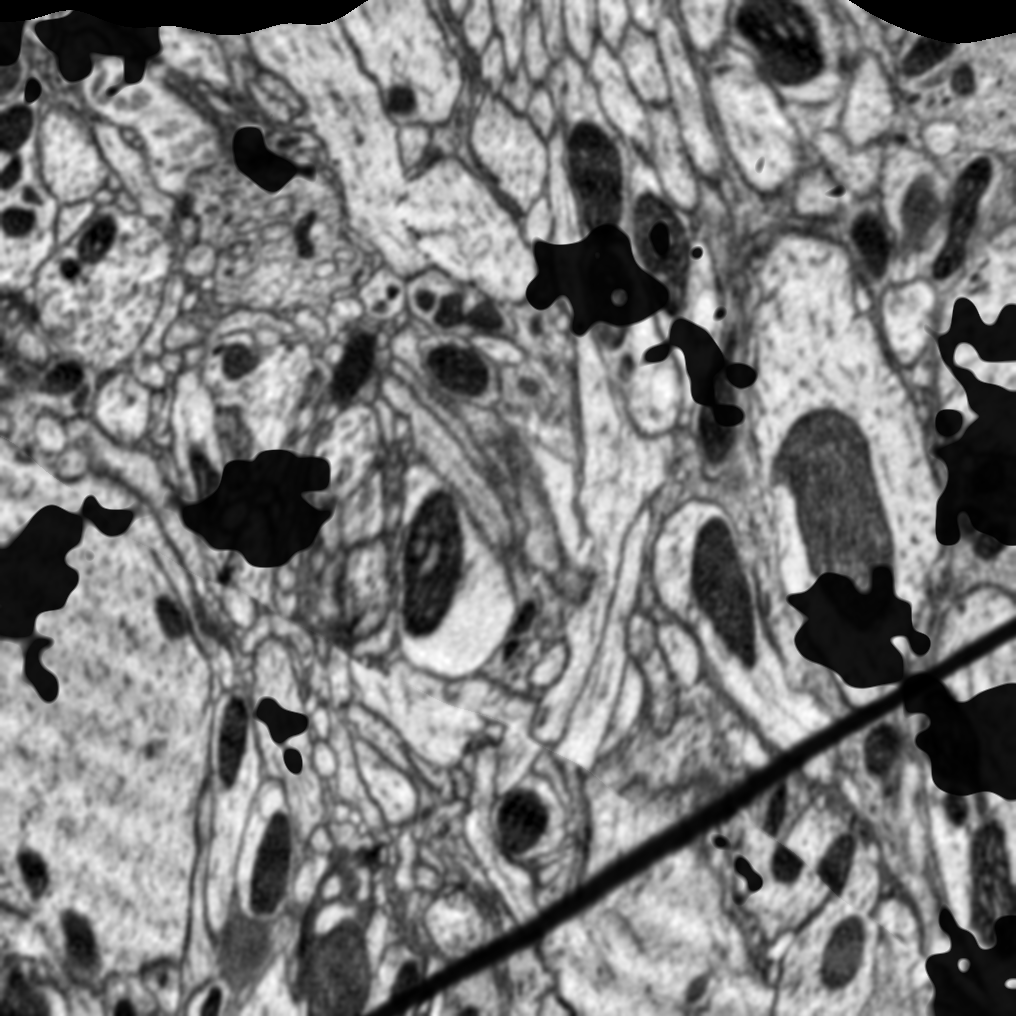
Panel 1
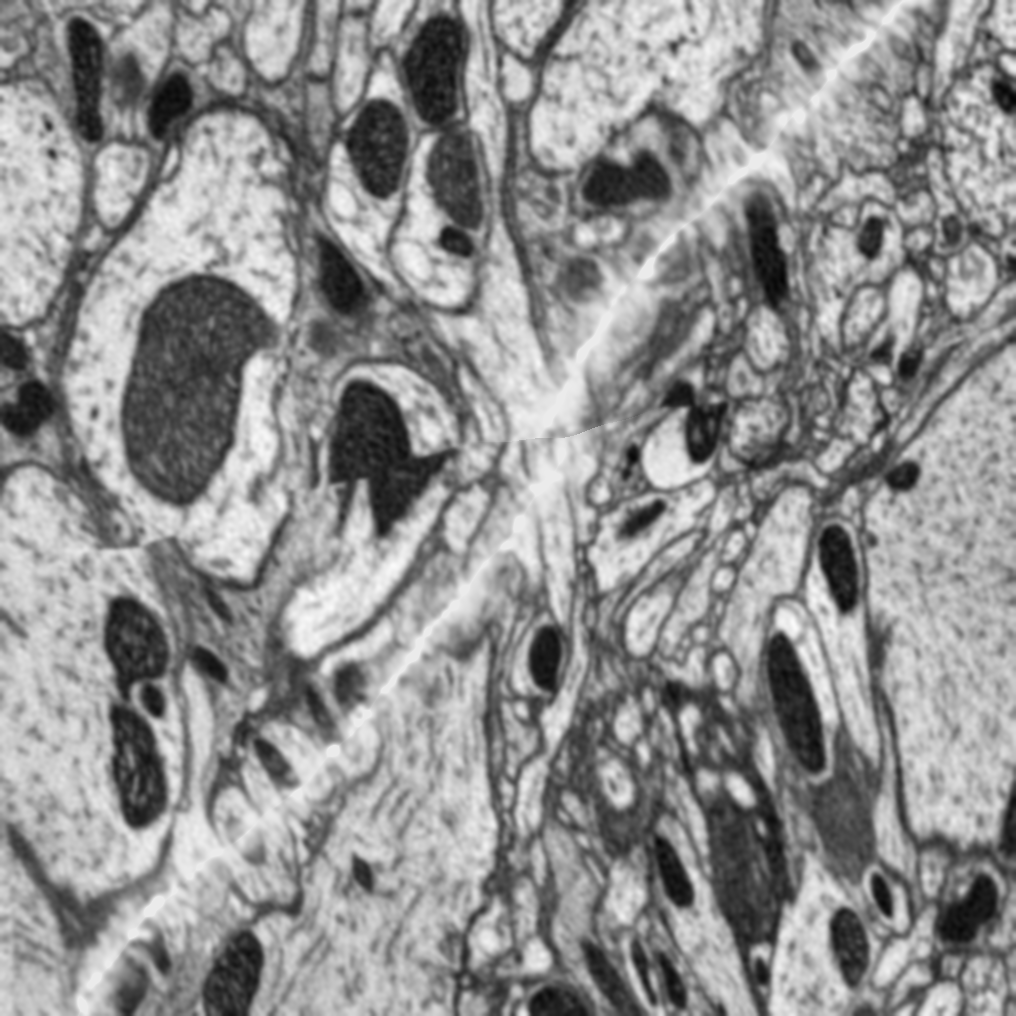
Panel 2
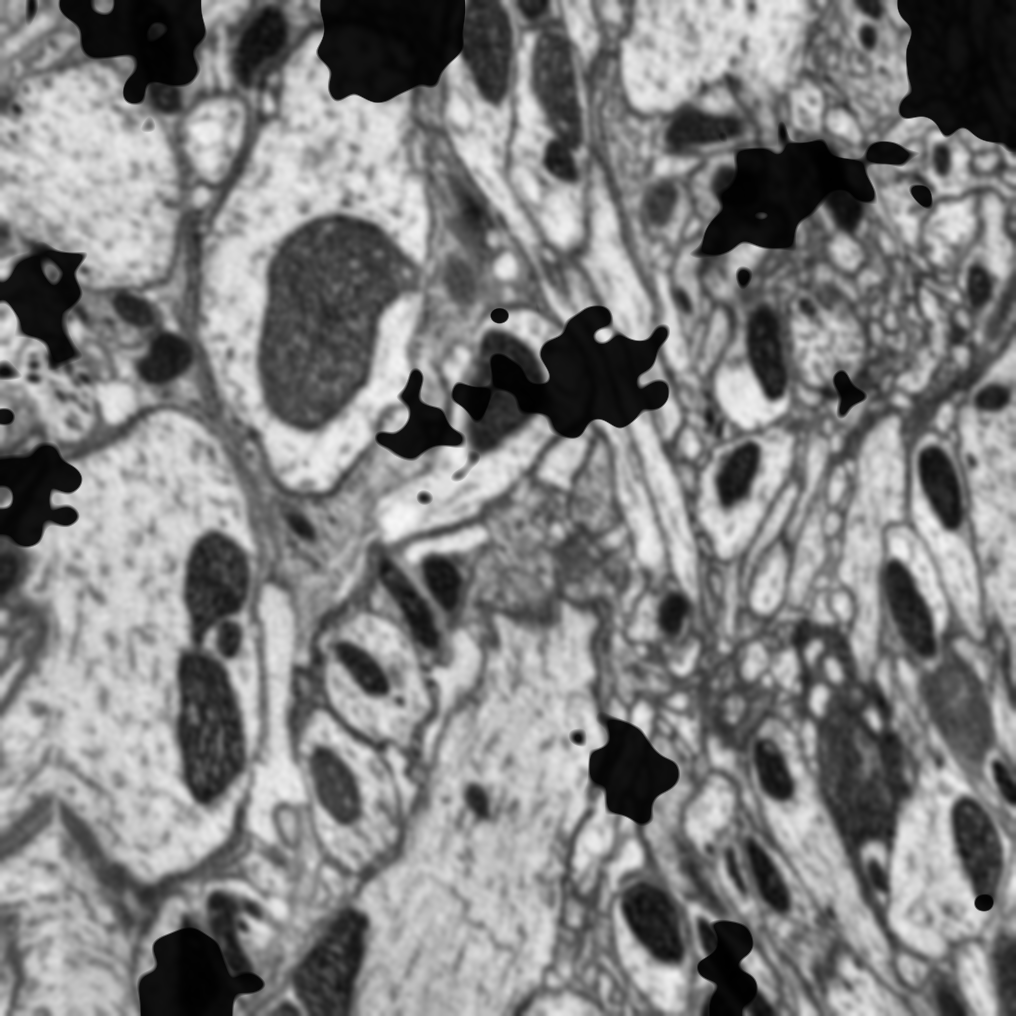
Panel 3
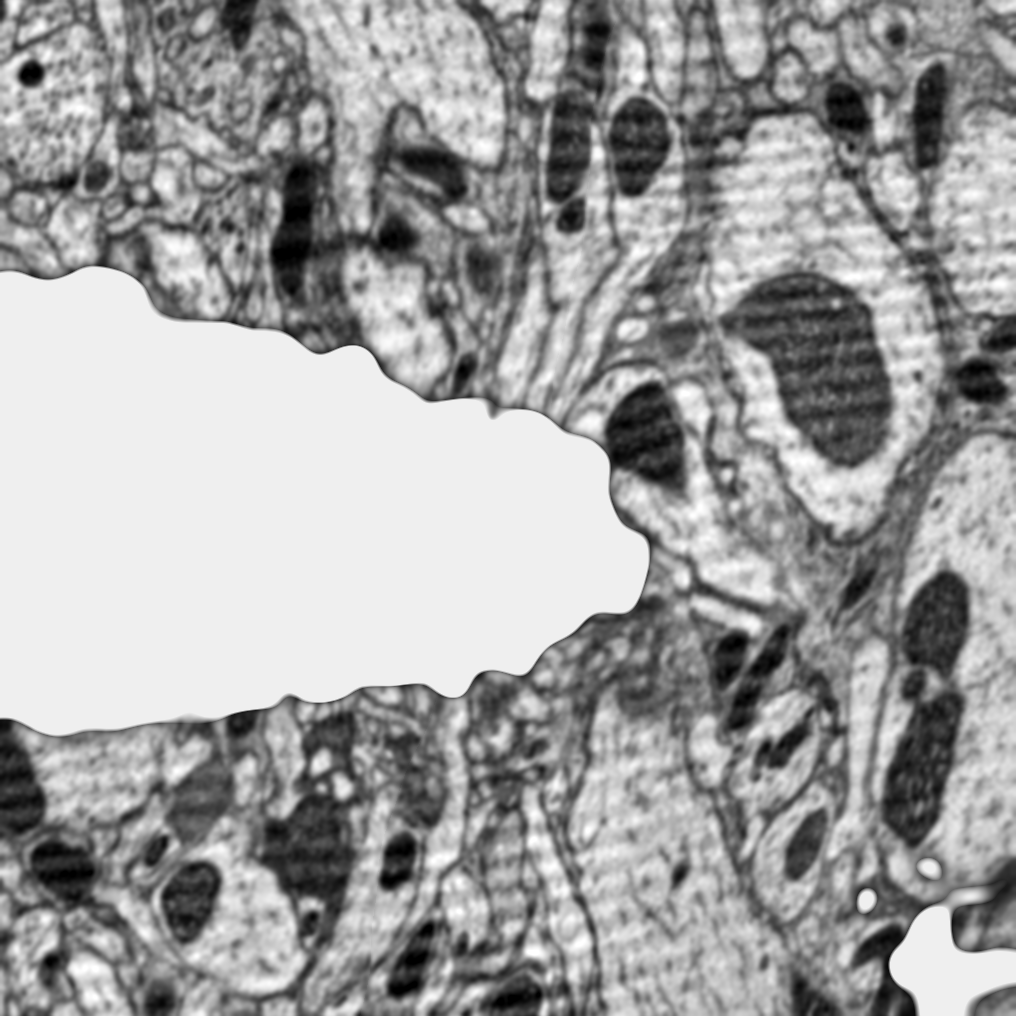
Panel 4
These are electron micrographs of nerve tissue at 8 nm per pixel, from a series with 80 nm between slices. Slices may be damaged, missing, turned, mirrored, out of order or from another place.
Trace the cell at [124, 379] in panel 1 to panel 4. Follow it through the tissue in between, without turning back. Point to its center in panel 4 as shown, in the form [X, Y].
[73, 229]

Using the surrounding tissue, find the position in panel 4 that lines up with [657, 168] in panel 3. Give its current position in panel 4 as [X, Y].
[478, 213]

